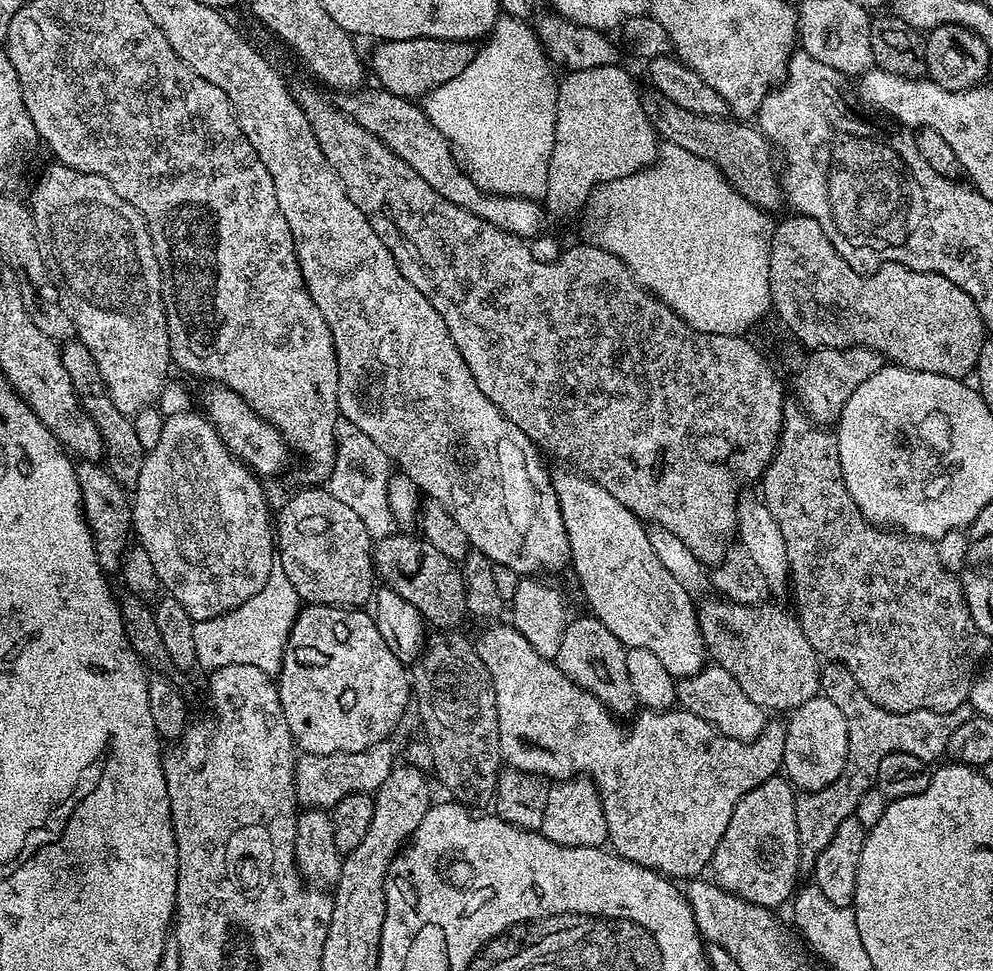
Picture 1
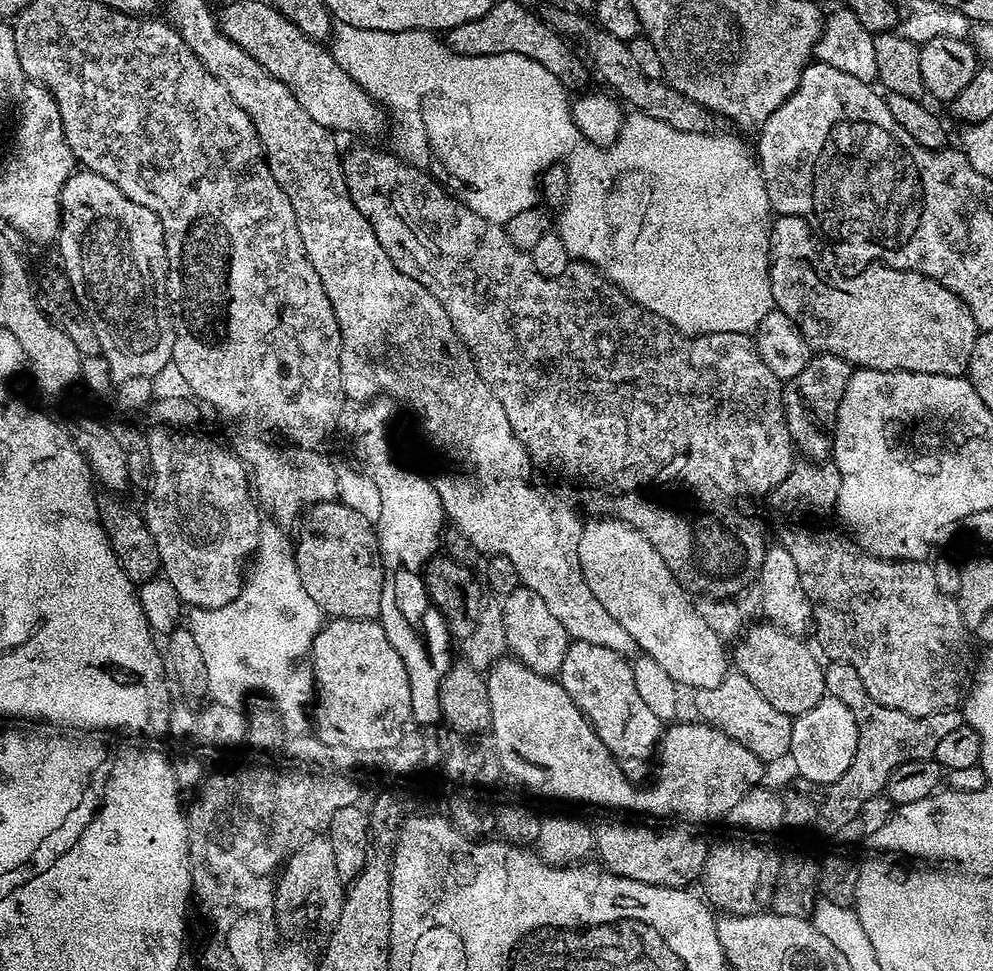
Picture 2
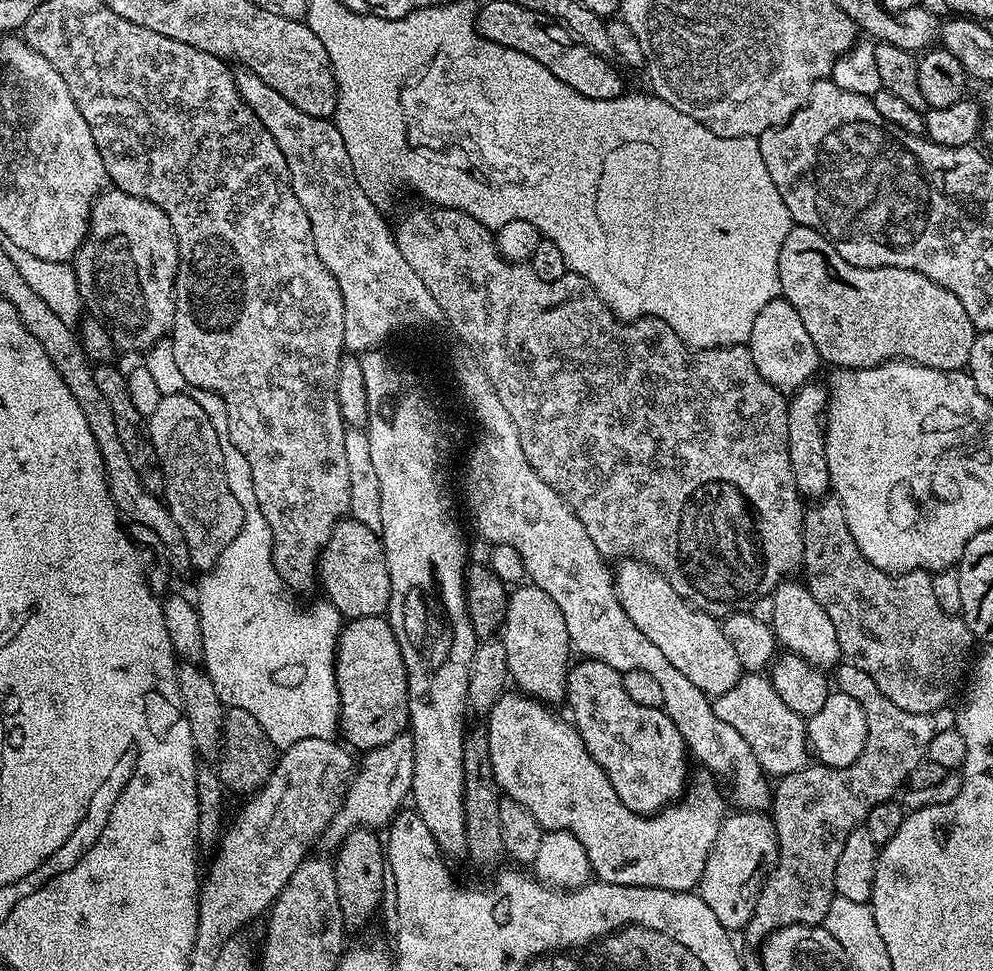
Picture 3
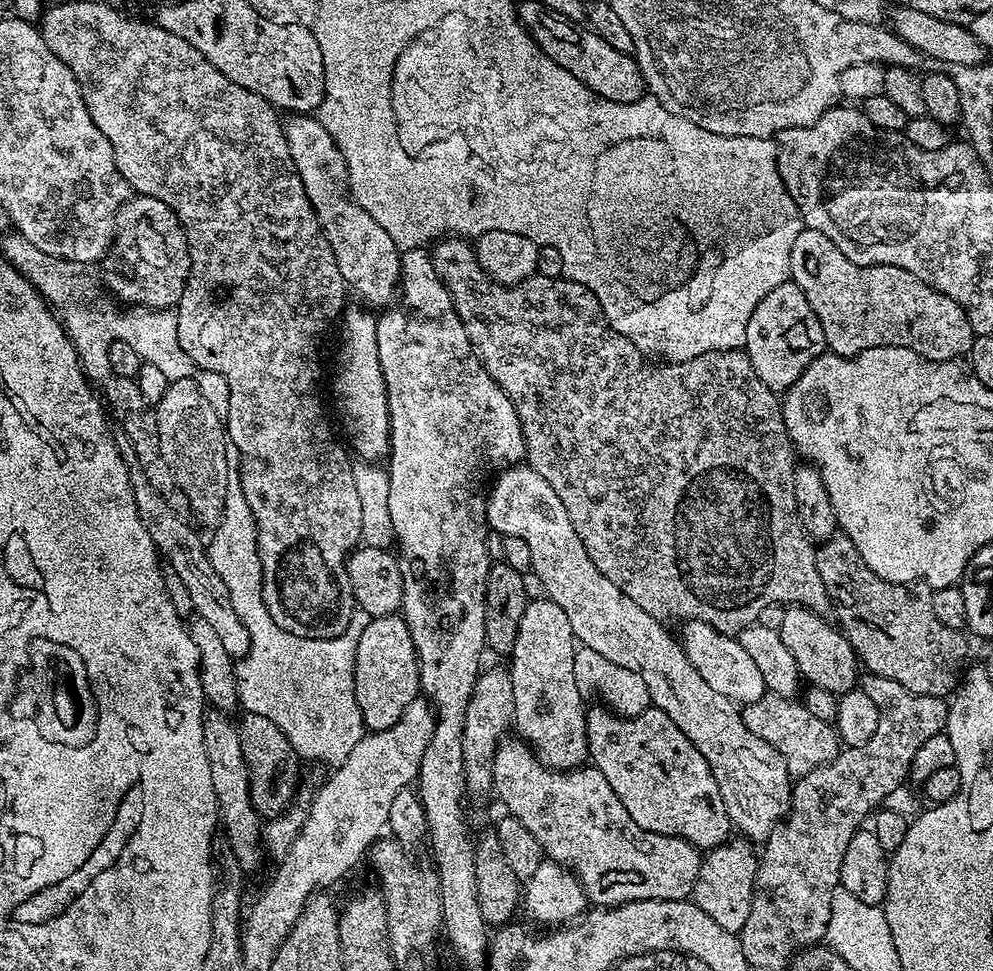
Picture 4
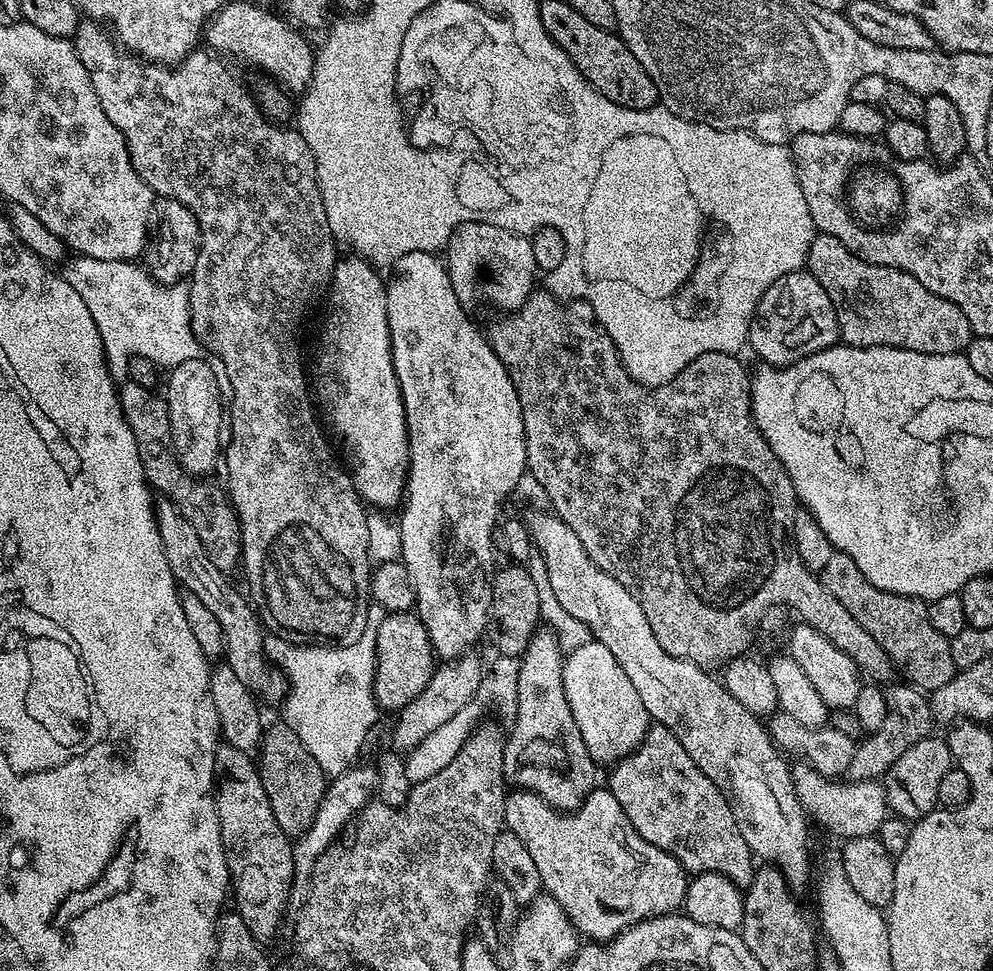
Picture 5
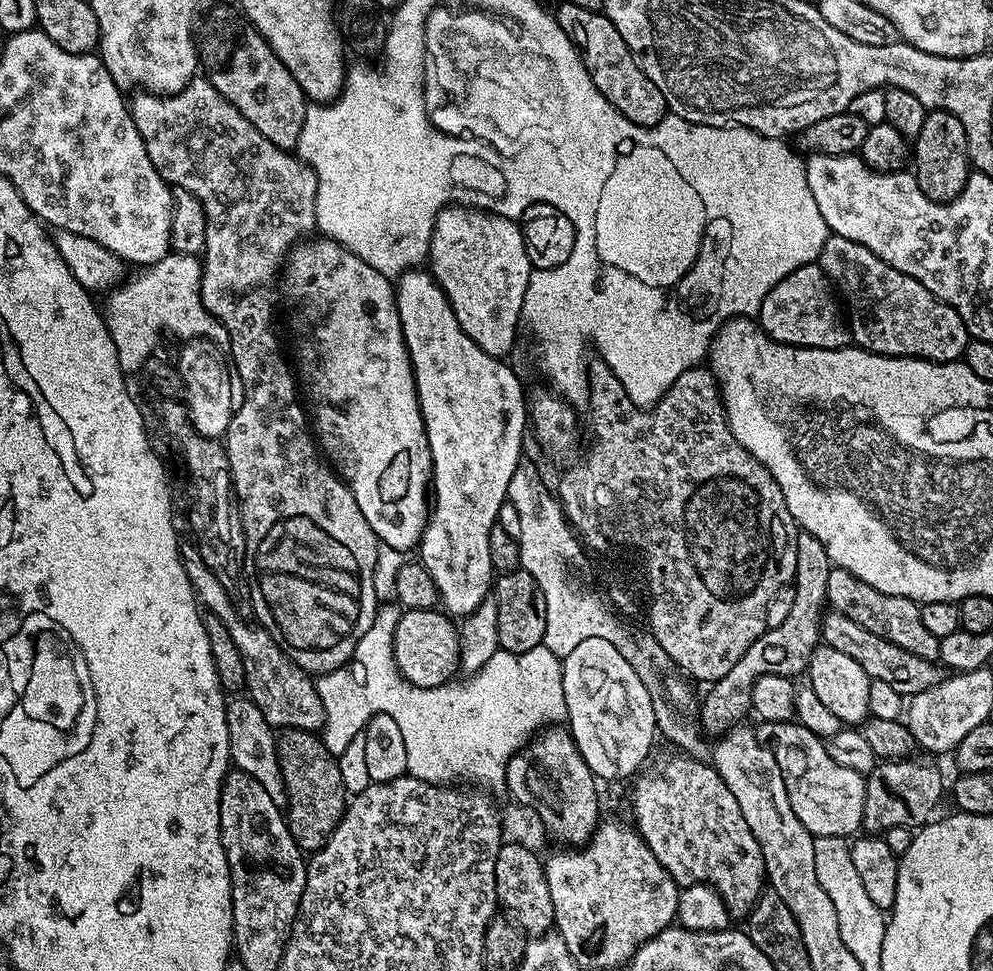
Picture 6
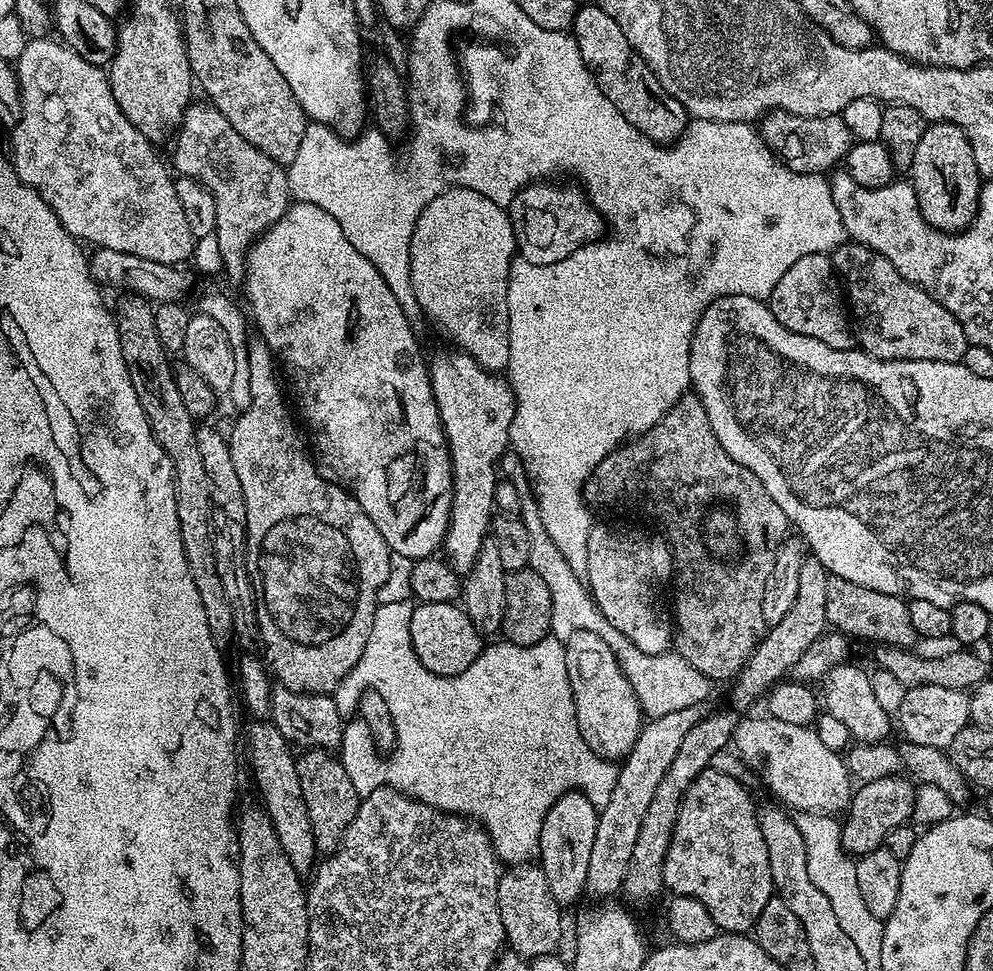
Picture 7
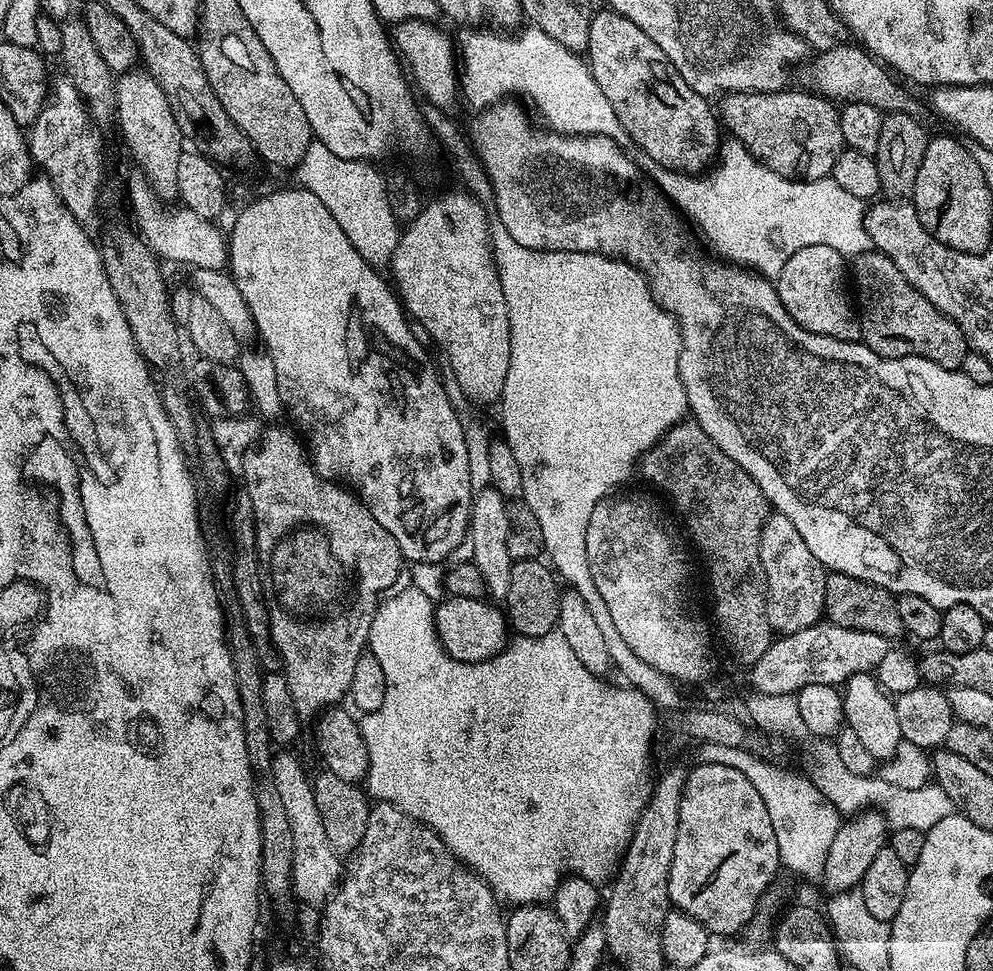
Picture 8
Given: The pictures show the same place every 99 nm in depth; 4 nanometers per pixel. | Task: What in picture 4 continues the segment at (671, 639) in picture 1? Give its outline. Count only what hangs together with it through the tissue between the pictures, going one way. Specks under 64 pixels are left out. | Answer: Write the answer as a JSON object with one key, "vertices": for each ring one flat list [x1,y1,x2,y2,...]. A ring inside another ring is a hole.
{"vertices":[[689,620,683,627,684,633,678,636,679,643,686,658,690,658,694,670,702,674,702,679,714,689,714,694,722,694,740,706,758,702,758,698,765,696,762,674,756,663,750,659,750,654,742,650,736,636,722,634,712,626,706,626,701,620]]}

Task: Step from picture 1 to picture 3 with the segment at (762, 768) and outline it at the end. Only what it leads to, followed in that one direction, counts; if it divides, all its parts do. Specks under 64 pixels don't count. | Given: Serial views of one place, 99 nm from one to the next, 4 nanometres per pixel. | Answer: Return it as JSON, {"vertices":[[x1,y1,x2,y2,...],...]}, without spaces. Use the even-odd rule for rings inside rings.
{"vertices":[[516,690,505,691,487,712,490,766,501,793,507,799,526,806,541,828,549,832,566,830,574,834,574,838,582,842,586,858,590,858,593,877,599,883,661,888,675,892,693,891,700,883,702,870,706,870,706,858,718,838,720,824,726,815,726,796,720,793,721,785,708,774,703,774,697,780,695,777,675,804,669,804,653,815,639,816,620,801,618,794,614,794,610,778,606,778,602,766,598,766,590,750,586,750,576,725,552,712,549,705]]}

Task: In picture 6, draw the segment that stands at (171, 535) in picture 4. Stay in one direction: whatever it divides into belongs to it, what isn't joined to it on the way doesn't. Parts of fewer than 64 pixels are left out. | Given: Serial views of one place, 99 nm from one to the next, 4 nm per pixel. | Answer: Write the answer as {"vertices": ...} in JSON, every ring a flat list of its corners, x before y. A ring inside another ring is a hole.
{"vertices":[[185,543,180,550,184,560,184,569,190,578,190,586,196,591,196,599,207,611,212,612,230,630,230,638,234,638,234,646,238,646,238,654,242,654,244,667,244,688,247,699,262,710,266,722,270,722,273,730,297,728,298,730,319,733,324,726,324,707,322,698,318,698,316,683,309,673,298,667,283,650,274,642,274,638,255,622,246,622,245,617,237,610,231,597,224,592,222,583,214,576,210,567,200,560,199,550,195,543]]}

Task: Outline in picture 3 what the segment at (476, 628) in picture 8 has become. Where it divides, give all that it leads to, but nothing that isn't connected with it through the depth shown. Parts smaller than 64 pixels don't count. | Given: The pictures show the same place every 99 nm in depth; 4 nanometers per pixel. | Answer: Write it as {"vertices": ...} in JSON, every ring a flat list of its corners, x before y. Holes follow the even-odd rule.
{"vertices":[[384,616,348,620,336,641,339,735,349,749,386,746,408,728,408,675,394,630]]}

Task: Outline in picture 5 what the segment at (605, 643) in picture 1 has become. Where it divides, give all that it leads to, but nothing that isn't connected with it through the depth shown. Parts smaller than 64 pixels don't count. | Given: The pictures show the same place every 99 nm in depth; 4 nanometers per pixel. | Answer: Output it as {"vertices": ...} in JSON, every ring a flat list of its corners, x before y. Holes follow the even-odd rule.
{"vertices":[[659,726,649,727,644,735,644,742,630,756,625,756,617,764,611,765,606,781,608,791,618,798,618,806,626,810,626,818,630,818,630,826,646,838,658,850,666,850,683,866,685,872,695,874,697,872,713,872,730,878,741,890,748,887,752,881,754,871,754,857,750,846,746,846,746,838,742,838,742,830,738,830,738,822,732,813,732,807,728,805,728,798,698,766,694,766,694,758,686,754,682,742,678,742,676,735,670,730]]}

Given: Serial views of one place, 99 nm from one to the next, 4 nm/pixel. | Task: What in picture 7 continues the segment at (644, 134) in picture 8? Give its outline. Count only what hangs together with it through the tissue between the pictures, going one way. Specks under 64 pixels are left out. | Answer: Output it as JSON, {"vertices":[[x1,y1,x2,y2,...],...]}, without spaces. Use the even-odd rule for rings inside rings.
{"vertices":[[595,3,577,7,576,17,570,29,576,45,580,47,586,66,596,78,596,85,618,106,618,110,642,134,665,146,680,139,690,123,690,117,682,102,678,102,660,85,650,66,630,46,622,34,622,26,606,14,606,10,596,7]]}

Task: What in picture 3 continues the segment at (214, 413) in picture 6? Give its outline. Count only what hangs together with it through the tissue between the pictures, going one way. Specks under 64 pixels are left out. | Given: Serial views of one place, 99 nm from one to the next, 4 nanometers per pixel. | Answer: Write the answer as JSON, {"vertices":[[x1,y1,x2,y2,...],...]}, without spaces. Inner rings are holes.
{"vertices":[[192,394,160,396,157,401,152,417,146,420,146,436,160,463,162,499,174,522,178,522,178,530,182,530,191,567,211,570,222,550,238,538,244,521,242,506,238,506,226,482,226,452,220,449,222,436,216,433,207,410]]}

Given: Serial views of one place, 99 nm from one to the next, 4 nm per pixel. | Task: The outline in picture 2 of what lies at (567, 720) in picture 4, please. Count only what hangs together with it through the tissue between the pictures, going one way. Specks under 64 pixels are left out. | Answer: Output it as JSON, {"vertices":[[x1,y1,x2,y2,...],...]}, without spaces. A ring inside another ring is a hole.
{"vertices":[[520,585,503,597,503,626,506,627,506,638,511,655,530,667,535,673,543,676,557,675,562,666,570,637,565,627,546,607,546,602,538,597,536,591]]}

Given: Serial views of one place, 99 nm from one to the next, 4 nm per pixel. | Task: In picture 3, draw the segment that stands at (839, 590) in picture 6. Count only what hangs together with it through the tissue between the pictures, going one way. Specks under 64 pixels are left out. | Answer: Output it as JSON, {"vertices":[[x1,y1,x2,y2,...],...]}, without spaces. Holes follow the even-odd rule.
{"vertices":[[835,498,821,499,819,502,813,503,805,511,803,572,803,583,810,590,810,594,814,594,814,598,820,603,822,610,826,610,826,614,830,614,830,622,834,622,834,634,838,634,838,646,840,647,841,657,847,663,858,666,858,670,866,670,866,674,870,674,870,678,874,678,874,686,878,686,878,690,882,690,882,694,886,694,886,698,890,698,890,702,894,702,894,706,902,706,902,710,910,710,914,714,922,714,923,712,933,712,943,708,949,703,948,699,951,698,952,691,955,690,956,683,959,682,960,675,963,674,964,667,968,664,968,655,972,652,974,637,972,632,964,625,960,616,946,614,946,610,942,610,942,606,938,606,937,600,934,599,933,573,921,572,919,570,898,573,883,572,881,568,873,566,864,557,862,550,858,550,858,546,846,526,846,514,842,510,840,501]]}

